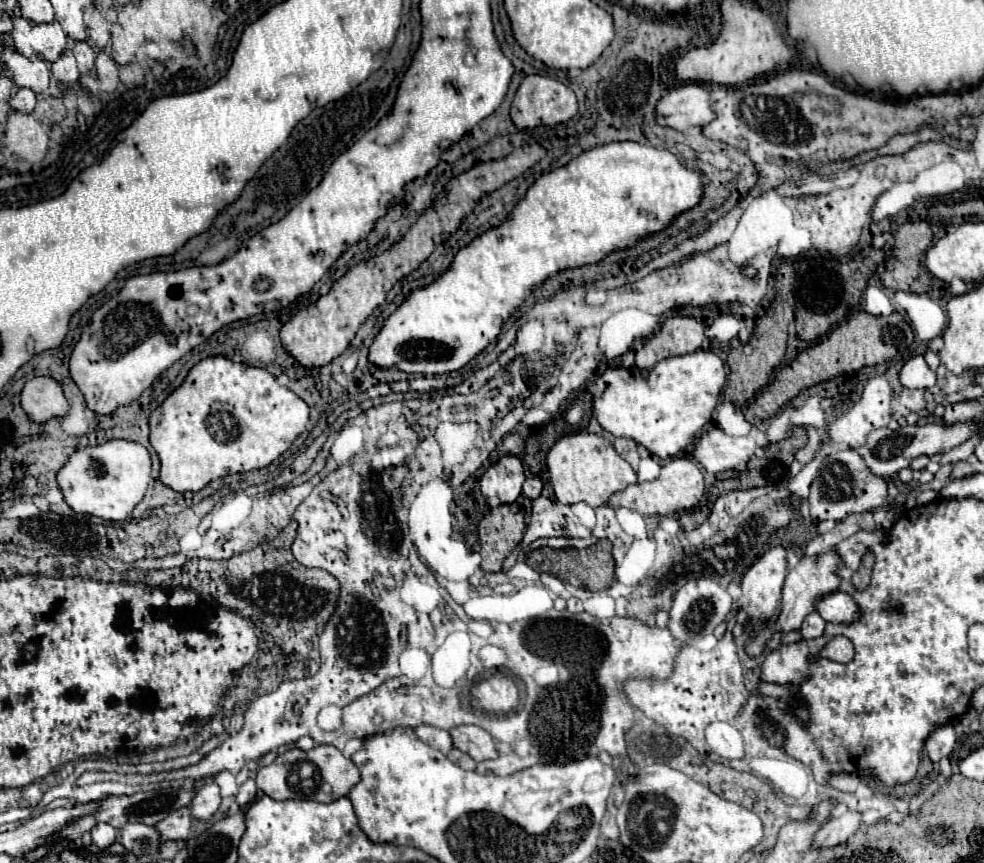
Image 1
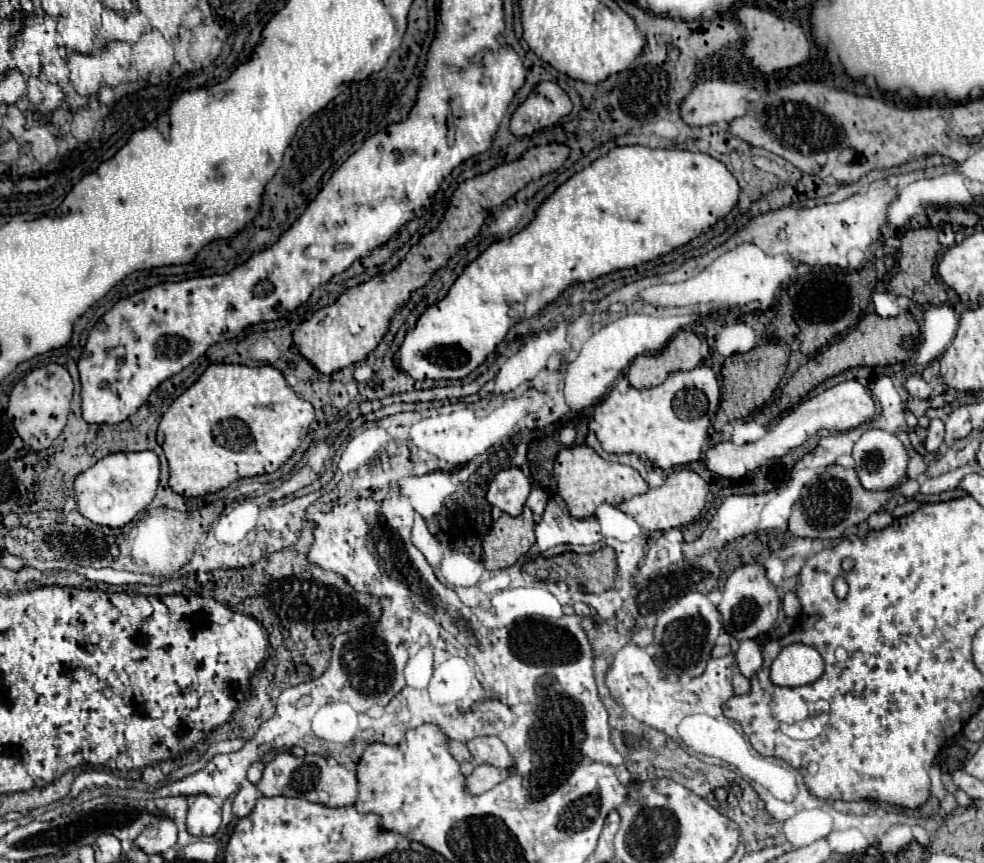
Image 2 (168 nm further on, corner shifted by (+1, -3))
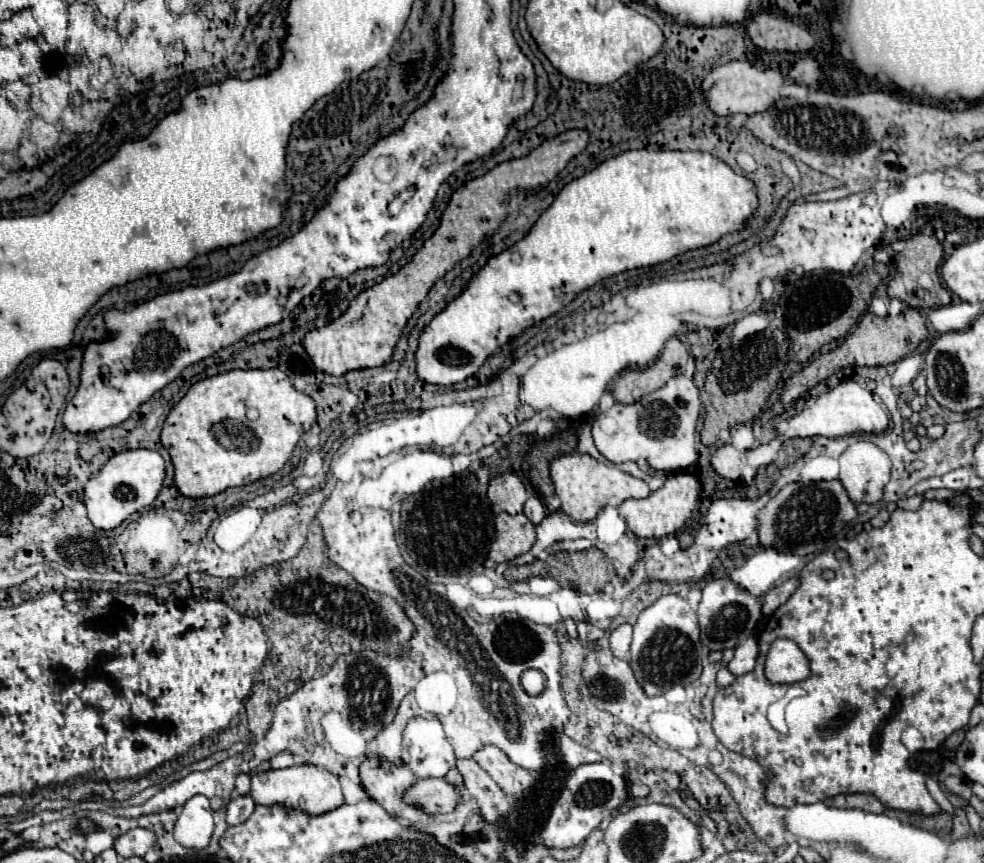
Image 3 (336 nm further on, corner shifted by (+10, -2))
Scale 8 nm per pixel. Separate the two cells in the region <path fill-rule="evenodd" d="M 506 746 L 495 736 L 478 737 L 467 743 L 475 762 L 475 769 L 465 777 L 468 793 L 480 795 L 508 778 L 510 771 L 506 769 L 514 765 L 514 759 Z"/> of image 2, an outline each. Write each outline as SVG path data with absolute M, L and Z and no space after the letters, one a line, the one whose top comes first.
M495 736L478 737L467 743L475 765L487 764L497 769L508 769L514 765L514 759L508 753L506 746L500 738Z
M487 764L475 765L472 773L465 777L466 790L472 795L480 795L505 781L509 775L510 771L506 769L497 769Z

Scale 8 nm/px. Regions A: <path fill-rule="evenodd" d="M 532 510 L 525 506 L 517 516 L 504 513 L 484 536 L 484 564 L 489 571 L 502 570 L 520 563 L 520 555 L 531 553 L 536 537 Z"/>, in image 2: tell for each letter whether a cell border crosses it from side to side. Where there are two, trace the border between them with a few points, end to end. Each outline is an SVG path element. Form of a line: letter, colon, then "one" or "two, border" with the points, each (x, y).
A: one

